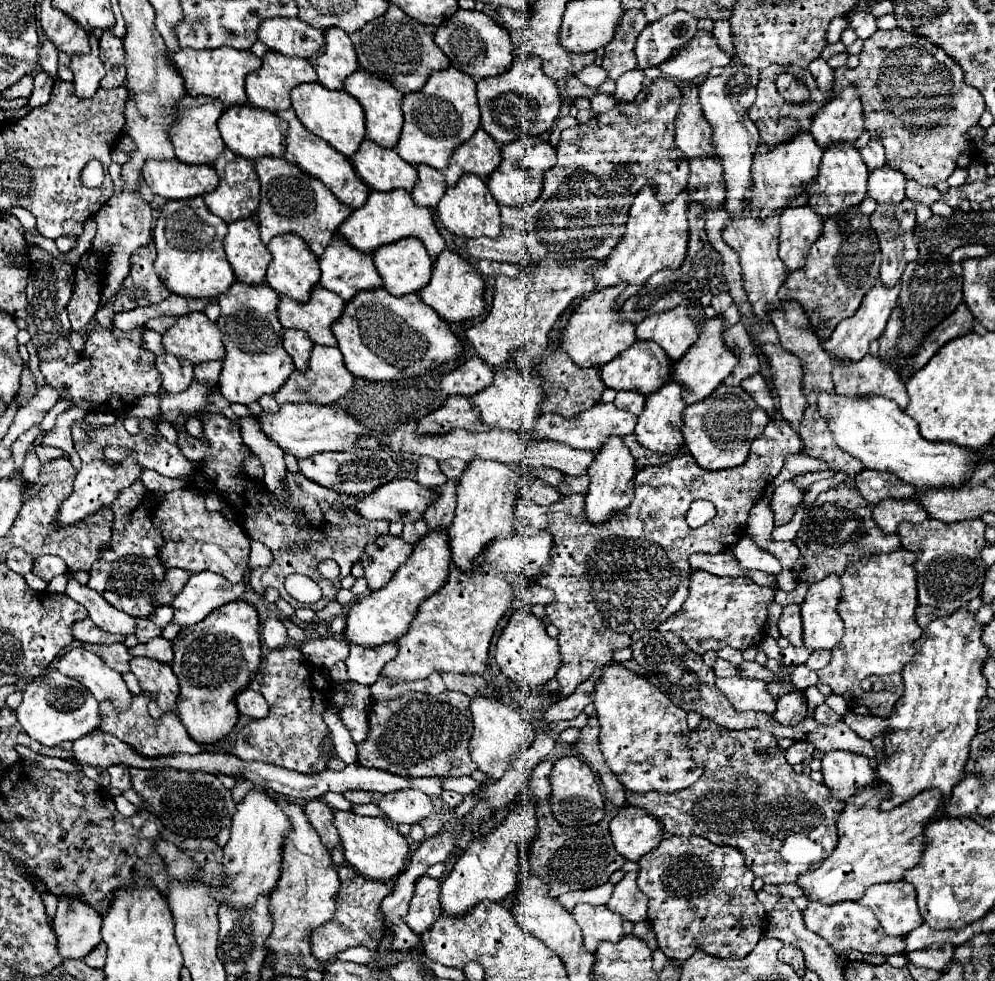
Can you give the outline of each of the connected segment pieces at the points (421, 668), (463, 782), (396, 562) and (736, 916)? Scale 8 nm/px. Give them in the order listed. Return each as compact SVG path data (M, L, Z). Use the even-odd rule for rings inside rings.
M547 530L535 536L511 534L491 540L487 548L471 560L473 566L469 572L451 566L445 586L421 602L409 632L397 642L399 654L387 662L381 674L395 682L421 680L435 670L483 674L489 662L489 646L495 628L507 612L513 612L513 602L517 598L507 578L525 576L529 582L535 582L541 568L549 564L551 550L553 536Z
M459 776L459 778L449 778L449 790L455 790L459 794L473 794L477 790L481 790L481 782L473 780L471 776ZM479 784L479 786L477 786Z
M387 534L383 538L377 538L361 556L361 564L365 568L365 578L369 582L371 590L383 588L395 570L411 556L413 546L409 546L401 536Z
M669 836L663 838L663 842L639 862L641 874L637 878L637 886L649 896L649 922L657 934L659 948L667 958L685 962L697 946L719 958L743 958L763 938L765 910L751 888L755 876L747 868L739 850L715 846L699 836Z

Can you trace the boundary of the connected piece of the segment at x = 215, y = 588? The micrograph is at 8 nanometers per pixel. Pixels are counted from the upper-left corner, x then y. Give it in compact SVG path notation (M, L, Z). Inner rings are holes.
M197 572L171 604L175 608L173 622L177 622L179 626L197 624L215 608L233 600L241 600L245 586L245 582L229 582L221 574Z

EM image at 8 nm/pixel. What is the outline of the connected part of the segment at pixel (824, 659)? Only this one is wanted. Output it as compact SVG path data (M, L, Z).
M815 650L805 662L805 666L809 666L811 670L821 670L829 660L831 660L831 650Z

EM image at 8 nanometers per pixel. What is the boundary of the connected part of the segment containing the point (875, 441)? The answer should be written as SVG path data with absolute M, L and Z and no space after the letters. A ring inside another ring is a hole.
M817 390L815 400L819 414L825 418L833 440L843 452L861 460L865 468L893 472L915 488L957 488L967 480L967 472L977 462L975 450L971 448L961 448L949 442L927 442L919 434L917 422L889 398L845 396Z

